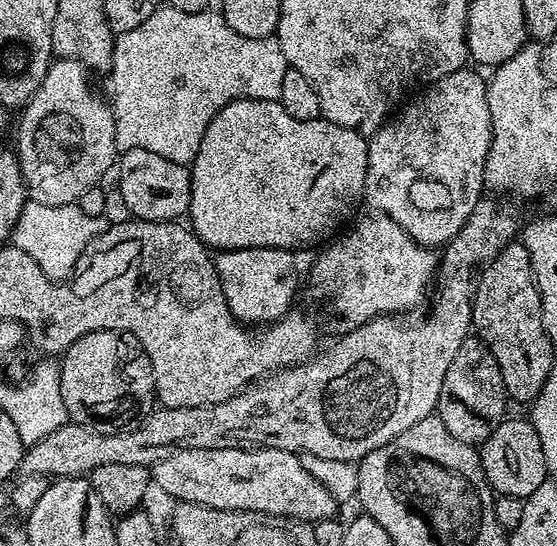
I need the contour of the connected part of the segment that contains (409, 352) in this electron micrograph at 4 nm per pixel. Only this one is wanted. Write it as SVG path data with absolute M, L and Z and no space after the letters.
M482 196L478 200L478 204L474 204L474 212L470 212L466 224L462 224L460 231L450 239L439 255L438 273L434 279L434 289L430 294L430 305L427 307L427 310L429 309L428 315L421 322L403 322L405 319L400 316L372 318L369 322L362 324L358 328L341 333L339 335L340 342L334 343L325 354L320 352L309 358L307 362L300 362L296 366L287 366L284 370L265 374L263 378L257 378L247 388L238 391L233 398L226 400L222 404L210 404L209 406L199 406L198 408L170 408L169 410L156 408L153 409L151 416L141 426L134 428L130 432L114 432L111 434L110 432L102 432L90 424L78 424L77 422L69 421L62 428L50 432L50 436L42 436L42 440L38 440L33 446L25 449L24 459L20 462L19 473L24 476L46 474L49 479L55 480L58 478L78 478L91 475L92 470L102 464L138 464L139 466L150 468L158 460L162 460L167 454L172 453L173 450L185 450L186 448L285 450L291 454L322 456L322 460L346 460L347 462L359 463L360 459L366 457L370 452L374 452L374 448L382 448L382 444L386 444L394 436L406 432L406 428L418 424L418 420L431 418L436 414L438 396L442 392L442 380L446 380L446 371L450 369L450 363L454 360L454 356L458 356L458 348L462 348L462 344L470 337L470 331L472 330L472 297L476 291L478 271L494 261L498 256L498 252L502 252L502 248L509 246L517 235L521 233L522 221L520 222L520 210L512 202L515 201L509 200L504 196Z

